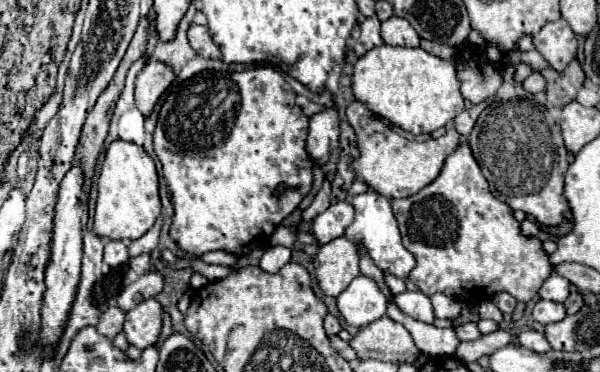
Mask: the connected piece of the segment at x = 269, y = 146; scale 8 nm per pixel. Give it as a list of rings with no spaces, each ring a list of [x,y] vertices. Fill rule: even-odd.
[[[256,66],[244,72],[214,72],[214,70],[206,70],[200,72],[196,76],[192,76],[190,80],[174,86],[168,94],[168,98],[162,102],[160,114],[158,114],[158,124],[154,130],[154,152],[162,162],[162,170],[164,170],[164,178],[168,182],[170,188],[170,196],[174,202],[174,222],[170,228],[170,236],[172,240],[190,254],[202,256],[204,252],[210,250],[224,250],[236,256],[244,256],[250,254],[256,248],[266,248],[270,244],[270,236],[276,230],[276,226],[298,208],[298,204],[302,202],[302,198],[310,192],[312,188],[312,158],[306,152],[306,134],[308,134],[308,116],[302,112],[302,108],[294,102],[296,92],[288,86],[288,82],[284,80],[284,76],[272,68],[272,66]],[[284,186],[284,190],[280,192],[278,188]]]

